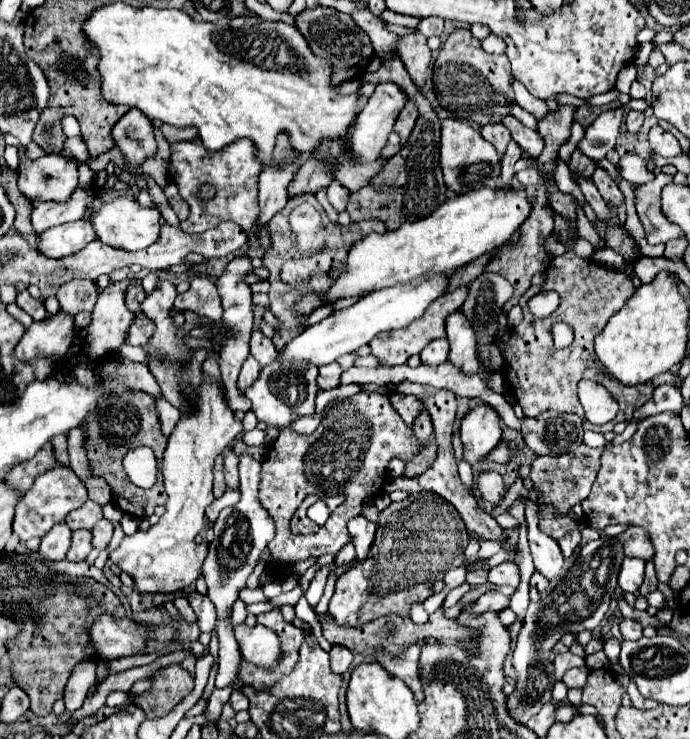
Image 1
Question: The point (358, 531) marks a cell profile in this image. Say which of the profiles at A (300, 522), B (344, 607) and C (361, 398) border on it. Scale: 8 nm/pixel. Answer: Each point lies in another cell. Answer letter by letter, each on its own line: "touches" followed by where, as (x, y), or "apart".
A: apart
B: touches (369, 546)
C: touches (347, 526)

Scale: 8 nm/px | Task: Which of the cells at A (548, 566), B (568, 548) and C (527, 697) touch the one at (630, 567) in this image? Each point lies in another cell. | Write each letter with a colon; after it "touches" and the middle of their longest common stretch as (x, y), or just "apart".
A: apart
B: apart
C: touches (618, 573)

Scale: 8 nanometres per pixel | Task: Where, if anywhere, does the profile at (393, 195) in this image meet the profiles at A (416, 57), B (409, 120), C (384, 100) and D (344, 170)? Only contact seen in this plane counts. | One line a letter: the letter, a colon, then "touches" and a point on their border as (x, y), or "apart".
A: touches (408, 73)
B: touches (416, 119)
C: touches (396, 84)
D: touches (370, 179)

